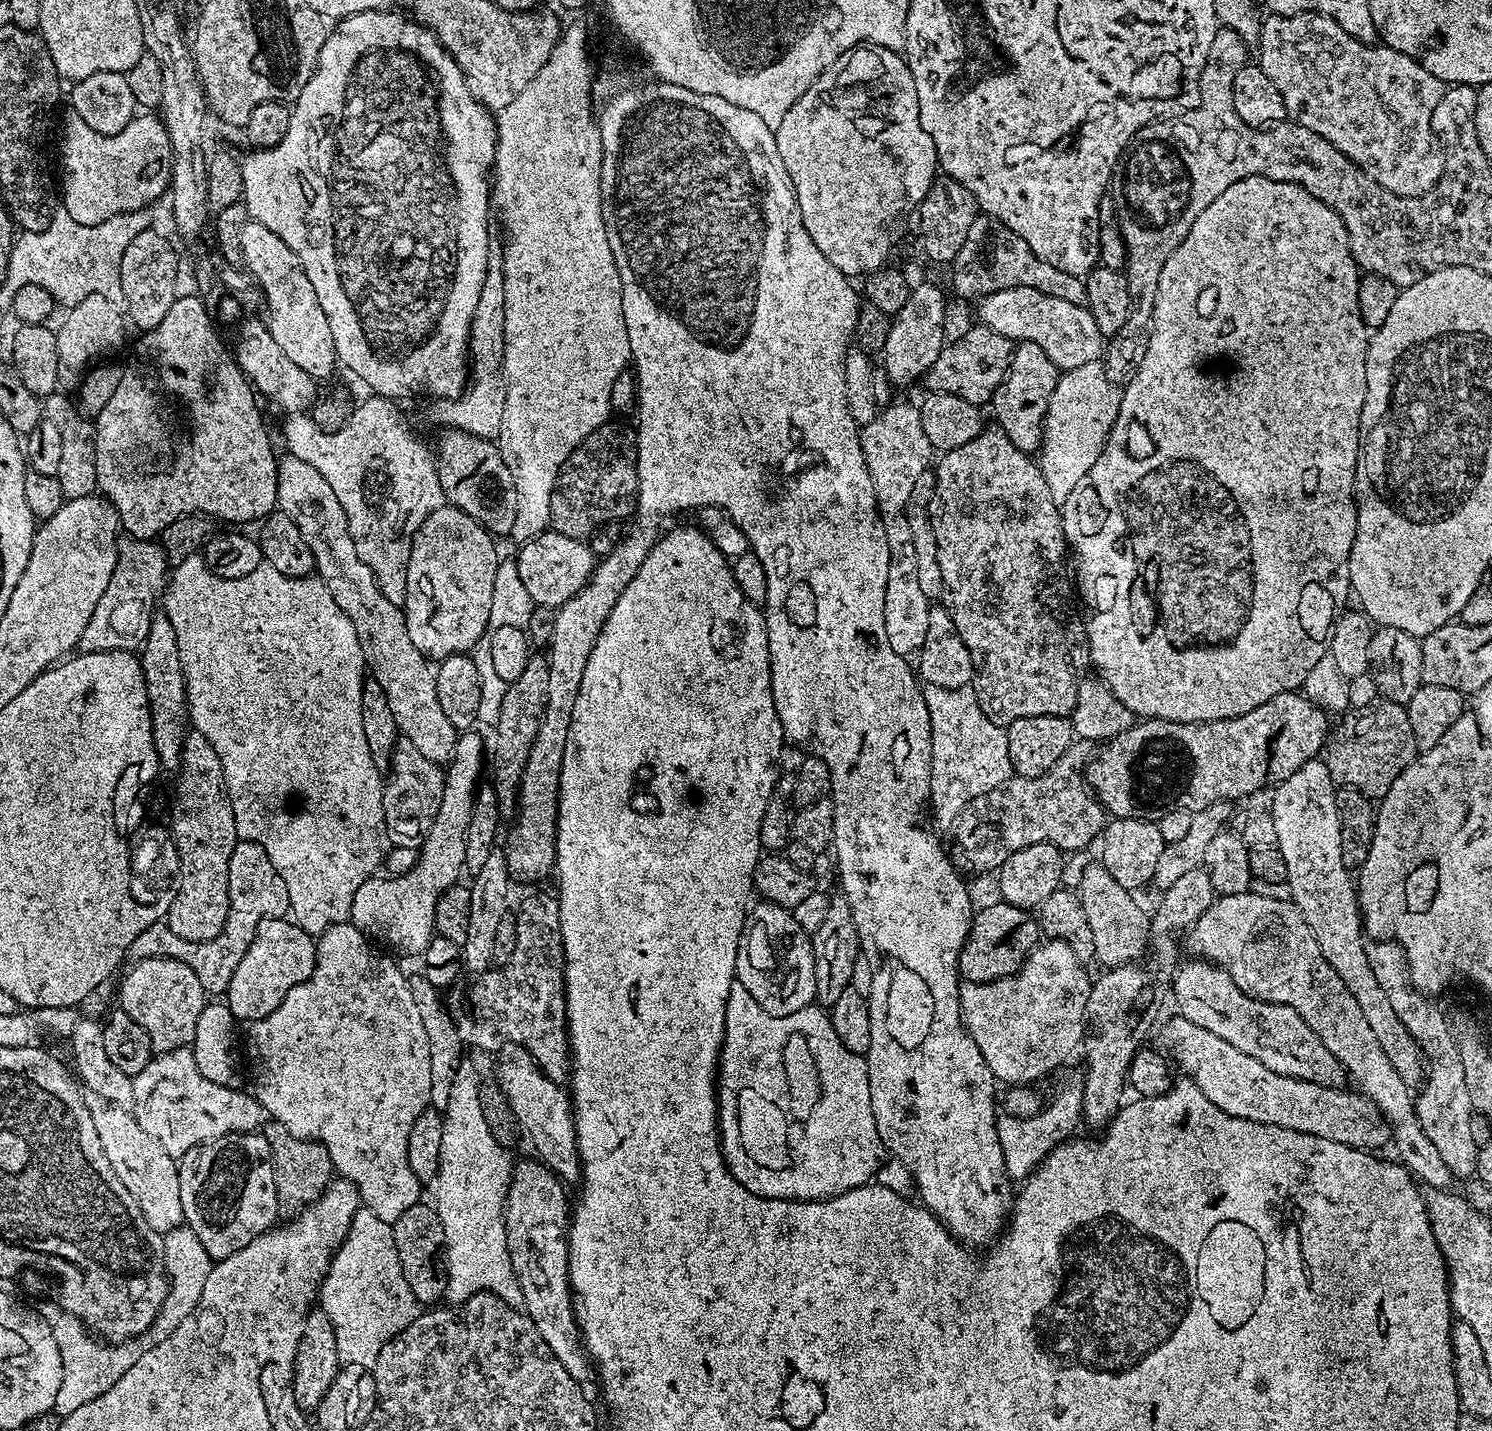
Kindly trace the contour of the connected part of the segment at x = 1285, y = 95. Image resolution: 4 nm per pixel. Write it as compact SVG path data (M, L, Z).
M1303 12L1293 16L1268 14L1260 26L1261 70L1274 82L1282 102L1286 102L1288 120L1322 134L1346 158L1353 160L1378 186L1399 196L1421 196L1438 183L1444 173L1444 145L1434 127L1434 110L1442 102L1443 80L1434 78L1426 66L1412 56L1393 48L1364 44L1346 34L1334 18L1320 12Z

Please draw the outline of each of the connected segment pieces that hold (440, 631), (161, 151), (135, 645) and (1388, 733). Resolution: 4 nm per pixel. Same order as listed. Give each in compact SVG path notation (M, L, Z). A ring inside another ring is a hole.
M451 506L434 510L434 514L430 514L430 518L426 518L426 522L422 522L419 532L412 538L410 562L406 566L406 594L402 601L404 617L406 618L406 630L410 630L410 639L413 640L414 646L418 646L418 650L422 655L429 658L443 658L471 653L482 636L489 631L490 602L491 594L494 591L495 571L498 570L502 559L501 553L496 553L495 543L497 544L497 541L492 533L487 532L478 522L474 522L474 518L470 518L470 514L462 514L462 510Z
M68 110L62 116L64 137L58 140L58 164L62 169L62 208L74 222L94 226L114 218L120 212L147 209L160 195L169 191L172 182L172 147L163 119L156 114L136 114L118 134L98 134L82 122L77 112Z
M117 539L116 561L114 574L110 574L110 586L106 586L106 594L98 598L98 606L94 606L94 614L90 614L90 620L77 644L79 651L136 652L143 645L146 634L150 630L150 622L157 611L162 593L168 587L169 579L168 558L164 555L163 547L155 539Z
M1375 699L1369 704L1356 704L1339 717L1340 725L1331 729L1326 741L1326 763L1337 785L1358 790L1369 800L1379 802L1394 786L1394 778L1416 760L1418 749L1407 707Z

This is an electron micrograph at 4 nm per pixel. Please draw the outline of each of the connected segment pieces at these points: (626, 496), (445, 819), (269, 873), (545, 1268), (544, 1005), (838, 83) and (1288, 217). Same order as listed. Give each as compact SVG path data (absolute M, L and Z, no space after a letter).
M609 422L592 431L560 467L550 492L551 531L587 539L602 524L631 517L637 496L637 438L633 427Z
M466 730L457 735L452 759L448 761L444 773L442 806L438 806L438 818L434 818L434 826L430 826L423 844L418 849L416 865L403 876L389 874L371 876L366 882L362 882L362 886L358 886L358 894L354 894L354 902L350 906L350 922L359 932L363 932L369 938L375 938L381 945L389 944L390 947L397 948L408 956L419 957L426 950L436 930L434 910L438 906L438 898L442 898L445 890L461 879L460 872L465 871L466 830L470 830L470 818L476 805L476 793L481 783L480 771L483 768L485 771L486 768L486 748L484 752L484 740L478 733L476 730Z
M237 839L234 854L230 858L228 897L228 917L216 938L206 942L190 942L186 938L178 938L167 922L157 922L146 926L146 930L142 930L142 934L130 942L127 959L135 962L165 956L181 960L190 966L190 970L194 970L194 974L198 974L198 982L202 982L202 990L209 997L223 997L230 986L235 967L242 962L246 950L250 950L250 942L254 942L254 930L258 930L258 922L284 918L290 912L286 882L282 882L278 870L274 870L270 858L266 858L266 850L256 840Z
M531 1159L521 1164L519 1161L512 1169L512 1180L504 1203L506 1246L524 1295L523 1311L538 1326L538 1334L542 1334L546 1346L550 1346L554 1358L566 1366L575 1380L584 1382L588 1375L593 1375L594 1368L584 1351L580 1325L572 1309L572 1288L568 1285L570 1196L568 1200L559 1176L539 1159Z
M540 892L537 896L528 896L524 900L528 908L533 908L536 912L524 912L518 916L518 939L514 946L514 954L509 963L503 966L493 966L487 972L481 972L475 977L472 989L468 992L468 1009L461 1016L455 1017L456 1029L460 1039L464 1041L469 1049L481 1048L484 1052L499 1053L505 1046L515 1046L525 1048L530 1055L536 1060L537 1066L544 1069L544 1073L551 1080L560 1082L569 1075L570 1072L570 1053L568 1050L568 1015L566 1014L566 998L564 997L564 939L562 938L562 922L560 921L560 902L555 895L547 896L546 893Z
M857 46L846 54L839 56L825 72L820 73L820 77L786 110L786 118L782 118L782 126L775 130L776 141L778 142L778 154L782 154L782 162L786 174L790 174L790 182L794 186L794 194L798 202L798 210L802 214L802 222L814 238L814 246L826 254L826 258L842 274L849 278L860 278L872 272L875 268L885 267L889 263L888 255L892 252L892 247L896 244L896 239L900 236L900 215L915 209L926 198L933 180L938 176L938 165L936 163L936 151L934 142L926 130L922 130L922 122L918 114L918 92L914 90L914 78L910 78L908 63L899 51L890 48L878 48L875 46Z
M1255 176L1255 177L1254 177L1254 178L1242 178L1242 179L1241 179L1241 180L1239 180L1239 181L1238 181L1238 182L1234 182L1234 186L1229 186L1229 188L1228 188L1228 189L1227 189L1227 190L1225 190L1225 191L1224 191L1224 192L1223 192L1223 194L1218 194L1218 198L1214 198L1214 202L1210 202L1210 206L1206 206L1206 210L1202 210L1202 214L1198 214L1198 218L1197 218L1197 220L1195 220L1195 221L1194 221L1194 226L1190 226L1190 234L1186 234L1186 238L1182 238L1182 242L1181 242L1181 243L1180 243L1180 245L1179 245L1179 246L1178 246L1178 250L1174 250L1174 254L1170 254L1170 258L1166 258L1166 266L1162 266L1162 274L1161 274L1161 276L1160 276L1160 277L1159 277L1159 278L1158 278L1158 290L1157 290L1157 291L1156 291L1156 293L1155 293L1155 294L1154 294L1154 306L1153 306L1153 307L1152 307L1152 323L1151 323L1151 324L1149 324L1149 325L1148 325L1148 345L1147 345L1147 346L1146 346L1146 358L1142 358L1142 362L1141 362L1141 363L1140 363L1140 365L1139 365L1139 366L1138 366L1138 370L1137 370L1137 371L1136 371L1136 373L1135 373L1135 374L1134 374L1134 378L1133 378L1133 379L1132 379L1132 380L1130 380L1130 381L1128 381L1128 383L1127 383L1127 384L1125 384L1125 385L1123 385L1123 388L1122 388L1122 391L1121 391L1121 394L1120 394L1120 413L1119 413L1119 414L1118 414L1118 418L1117 418L1117 419L1116 419L1116 421L1115 421L1115 422L1114 422L1114 426L1113 426L1113 427L1112 427L1112 429L1111 429L1111 430L1110 430L1110 434L1109 434L1109 435L1108 435L1108 441L1107 441L1107 442L1106 442L1106 443L1104 443L1104 449L1103 449L1103 450L1102 450L1102 454L1101 454L1101 455L1100 455L1100 457L1099 457L1099 458L1098 458L1098 462L1094 462L1094 466L1090 466L1090 470L1089 470L1089 471L1088 471L1088 472L1087 472L1087 473L1086 473L1086 474L1082 474L1082 478L1081 478L1081 480L1079 480L1079 481L1078 481L1078 486L1074 486L1074 490L1070 490L1070 494L1069 494L1069 495L1068 495L1068 497L1067 497L1067 498L1065 498L1065 499L1064 499L1064 501L1063 501L1063 502L1062 502L1062 515L1063 515L1063 518L1064 518L1064 538L1065 538L1065 540L1067 540L1067 541L1068 541L1068 547L1069 547L1069 549L1070 549L1070 552L1071 552L1071 555L1072 555L1072 556L1073 556L1073 557L1074 557L1074 556L1075 556L1075 555L1076 555L1076 568L1075 568L1075 564L1074 564L1074 576L1075 576L1075 579L1076 579L1076 580L1077 580L1077 581L1078 581L1078 596L1079 596L1079 599L1080 599L1080 600L1081 600L1081 601L1082 601L1082 604L1083 604L1083 600L1082 600L1082 599L1084 599L1084 604L1085 604L1085 606L1086 606L1086 607L1088 607L1088 612L1087 612L1087 611L1086 611L1086 627L1087 627L1087 630L1088 630L1088 655L1089 655L1089 657L1090 657L1090 664L1091 664L1091 667L1092 667L1092 668L1093 668L1093 669L1095 669L1095 668L1097 668L1097 670L1098 670L1098 671L1100 671L1100 672L1097 672L1097 673L1098 673L1098 676L1099 676L1099 679L1102 679L1102 680L1105 680L1105 681L1106 681L1106 682L1107 682L1107 683L1108 683L1108 685L1109 685L1109 686L1110 686L1110 690L1114 690L1114 698L1118 698L1118 702L1122 702L1122 706L1126 706L1126 707L1127 707L1127 708L1128 708L1128 709L1129 709L1129 710L1131 710L1131 712L1132 712L1132 715L1133 715L1133 717L1136 717L1136 718L1151 718L1151 719L1153 719L1153 720L1173 720L1173 721L1174 721L1174 722L1186 722L1186 723L1187 723L1187 724L1197 724L1197 723L1198 723L1198 722L1202 722L1202 721L1203 721L1203 720L1225 720L1225 719L1226 719L1226 718L1238 718L1238 717L1239 717L1239 716L1241 716L1241 715L1242 715L1242 714L1250 714L1250 710L1254 710L1254 709L1255 709L1255 708L1257 708L1257 707L1258 707L1258 706L1262 706L1262 702L1270 702L1270 698L1274 698L1274 697L1275 697L1275 696L1277 696L1277 695L1278 695L1278 694L1282 694L1282 693L1283 693L1283 692L1294 692L1294 691L1297 691L1297 690L1300 690L1300 689L1303 689L1303 686L1304 686L1304 683L1305 683L1305 682L1306 682L1306 676L1307 676L1307 675L1308 675L1308 674L1310 674L1310 670L1312 670L1312 669L1313 669L1313 668L1314 668L1314 666L1315 666L1315 665L1317 665L1317 663L1318 663L1318 660L1319 660L1319 659L1320 659L1320 658L1322 658L1322 657L1323 657L1323 656L1324 656L1324 655L1326 655L1326 654L1328 654L1328 653L1329 653L1329 652L1330 652L1330 637L1331 637L1331 634L1332 634L1332 629L1333 629L1333 627L1334 627L1334 625L1335 625L1335 623L1336 623L1336 621L1337 621L1337 619L1338 619L1338 613L1339 613L1339 612L1340 612L1340 611L1341 611L1341 609L1343 609L1343 608L1344 608L1344 607L1345 607L1345 605L1344 605L1344 606L1343 606L1343 604L1344 604L1344 603L1346 603L1346 602L1347 602L1347 600L1348 600L1348 596L1349 596L1349 600L1350 600L1350 593L1351 593L1351 592L1352 592L1352 583L1351 583L1351 582L1350 582L1350 550L1351 550L1351 549L1352 549L1352 547L1353 547L1353 546L1354 546L1354 534L1355 534L1355 533L1356 533L1356 497L1355 497L1355 495L1354 495L1354 493L1355 493L1355 490L1356 490L1356 463L1357 463L1357 462L1358 462L1358 454L1359 454L1359 453L1360 453L1360 415L1361 415L1361 414L1362 414L1362 406L1363 406L1363 405L1364 405L1364 403L1365 403L1365 402L1366 402L1366 370L1367 370L1367 369L1368 369L1368 359L1367 359L1367 358L1366 358L1366 350L1367 350L1367 349L1368 349L1368 341L1369 341L1369 339L1370 339L1370 329L1368 329L1368 328L1367 328L1367 327L1366 327L1366 325L1364 325L1364 323L1363 323L1363 322L1362 322L1362 314L1361 314L1361 313L1360 313L1360 307L1359 307L1359 306L1358 306L1358 286L1359 286L1359 285L1360 285L1360 278L1361 278L1361 275L1362 275L1362 272L1361 272L1361 269L1359 269L1359 268L1357 268L1357 266L1356 266L1356 259L1354 259L1354 258L1353 258L1353 256L1352 256L1352 251L1351 251L1351 250L1350 250L1350 246L1349 246L1349 245L1348 245L1348 235L1347 235L1347 234L1346 234L1346 226L1345 226L1345 225L1344 225L1344 223L1343 223L1343 222L1342 222L1342 218L1341 218L1341 217L1340 217L1340 216L1339 216L1339 214L1337 214L1337 213L1336 213L1336 212L1335 212L1335 211L1334 211L1334 210L1330 210L1330 206L1326 206L1326 202L1322 202L1322 201L1321 201L1321 200L1319 200L1319 199L1318 199L1318 198L1314 198L1314 194L1310 194L1310 193L1309 193L1309 192L1308 192L1308 191L1306 191L1306 189L1304 189L1304 188L1303 188L1303 187L1302 187L1302 186L1298 186L1298 185L1297 185L1297 184L1291 184L1291 183L1290 183L1290 182L1278 182L1278 181L1277 181L1277 180L1271 180L1271 179L1270 179L1270 178L1262 178L1262 177L1261 177L1261 176Z

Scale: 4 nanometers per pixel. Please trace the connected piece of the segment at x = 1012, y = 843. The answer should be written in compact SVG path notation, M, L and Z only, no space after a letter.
M1077 739L1046 774L1014 774L1002 786L974 798L961 810L951 829L956 839L955 859L960 859L972 872L988 872L991 868L999 869L1022 846L1052 844L1065 854L1087 849L1087 844L1099 837L1106 823L1104 808L1088 787L1084 773L1093 755L1093 741Z

